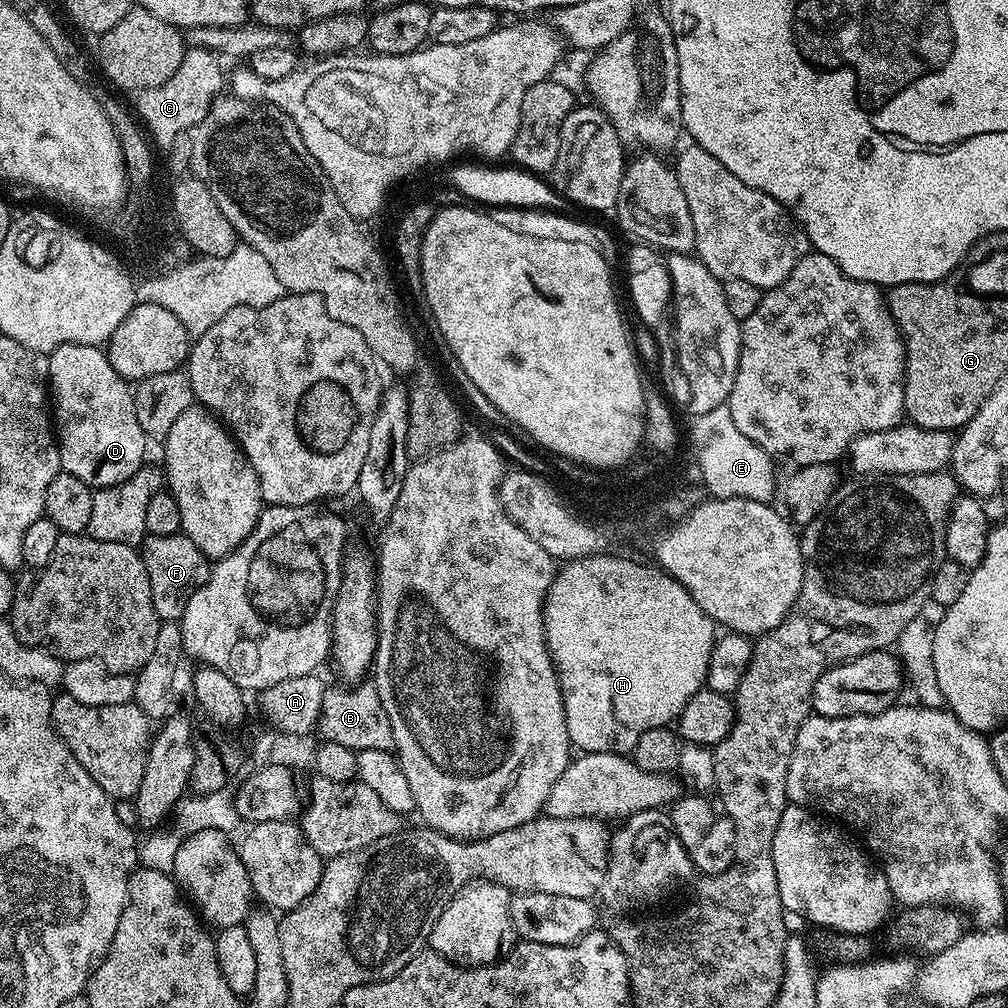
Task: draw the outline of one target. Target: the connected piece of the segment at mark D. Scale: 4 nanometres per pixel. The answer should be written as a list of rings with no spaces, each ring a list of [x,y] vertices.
[[[63,344],[48,356],[50,408],[54,413],[54,435],[60,446],[60,467],[82,478],[93,490],[123,484],[141,468],[144,461],[146,437],[138,426],[136,402],[129,381],[123,380],[110,366],[108,353],[94,344]]]

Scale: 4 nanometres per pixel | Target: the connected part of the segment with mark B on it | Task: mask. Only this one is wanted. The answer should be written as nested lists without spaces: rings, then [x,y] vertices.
[[[364,683],[344,686],[348,688],[325,687],[318,732],[321,732],[324,740],[338,742],[338,746],[346,746],[355,753],[362,750],[389,750],[393,747],[394,730],[390,726],[386,706],[382,698],[378,698],[375,683]]]

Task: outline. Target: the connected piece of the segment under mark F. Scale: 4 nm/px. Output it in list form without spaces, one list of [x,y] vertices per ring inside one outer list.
[[[183,534],[148,536],[142,544],[142,555],[146,574],[150,578],[150,598],[154,602],[154,610],[161,621],[179,621],[186,610],[186,602],[190,602],[195,592],[208,581],[212,572],[209,557],[204,556],[202,550]]]

